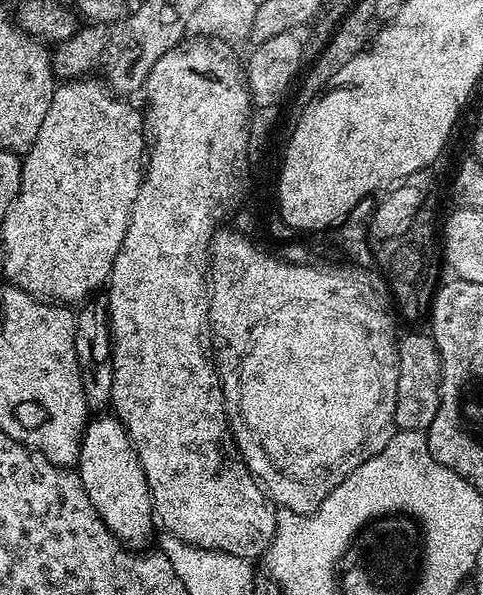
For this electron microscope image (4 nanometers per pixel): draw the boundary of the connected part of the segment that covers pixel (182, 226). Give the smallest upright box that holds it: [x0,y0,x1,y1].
[108,36,278,560]

